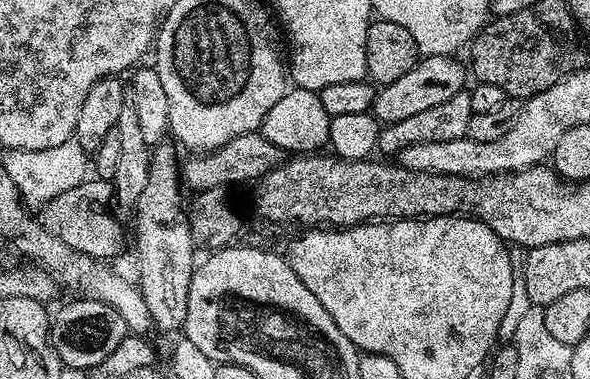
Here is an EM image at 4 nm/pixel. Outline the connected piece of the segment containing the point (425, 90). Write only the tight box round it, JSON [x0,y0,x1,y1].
[372,55,468,125]

